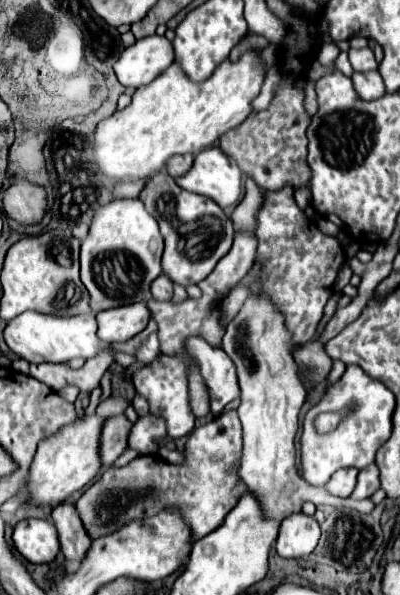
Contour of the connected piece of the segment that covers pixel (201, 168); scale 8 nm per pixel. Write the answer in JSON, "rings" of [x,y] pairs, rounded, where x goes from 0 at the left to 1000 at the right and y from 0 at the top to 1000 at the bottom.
{"rings":[[[533,245],[508,252],[503,259],[488,262],[488,276],[478,279],[478,289],[468,289],[468,296],[448,296],[448,303],[438,303],[458,319],[468,323],[488,323],[488,326],[508,326],[528,336],[538,336],[553,350],[568,350],[578,343],[588,343],[603,329],[603,286],[588,276],[588,269],[578,269],[553,249]]]}

